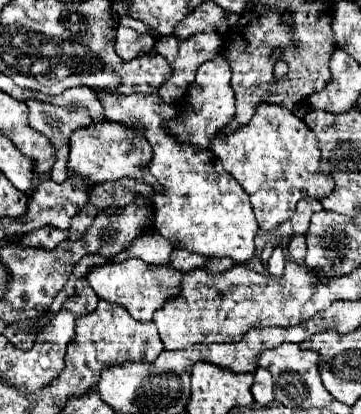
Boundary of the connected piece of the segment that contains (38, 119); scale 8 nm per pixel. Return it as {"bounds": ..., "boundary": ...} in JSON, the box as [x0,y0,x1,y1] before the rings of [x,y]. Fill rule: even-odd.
{"bounds":[29,100,93,182],"boundary":[[[29,100],[29,126],[51,140],[57,150],[57,158],[51,168],[51,180],[63,182],[69,178],[69,138],[77,128],[89,128],[93,124],[91,114],[83,108],[61,108],[39,100]]]}

